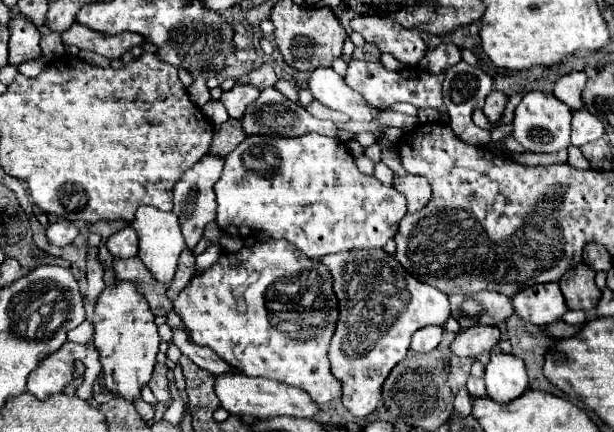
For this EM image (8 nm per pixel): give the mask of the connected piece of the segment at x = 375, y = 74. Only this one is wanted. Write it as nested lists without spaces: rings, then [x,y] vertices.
[[[351,60],[347,74],[345,74],[347,86],[355,92],[359,92],[371,108],[387,110],[393,106],[393,102],[409,102],[417,108],[437,108],[441,110],[443,98],[441,98],[441,82],[443,74],[429,74],[421,68],[407,68],[401,72],[387,70],[381,62],[363,62],[363,60]]]

